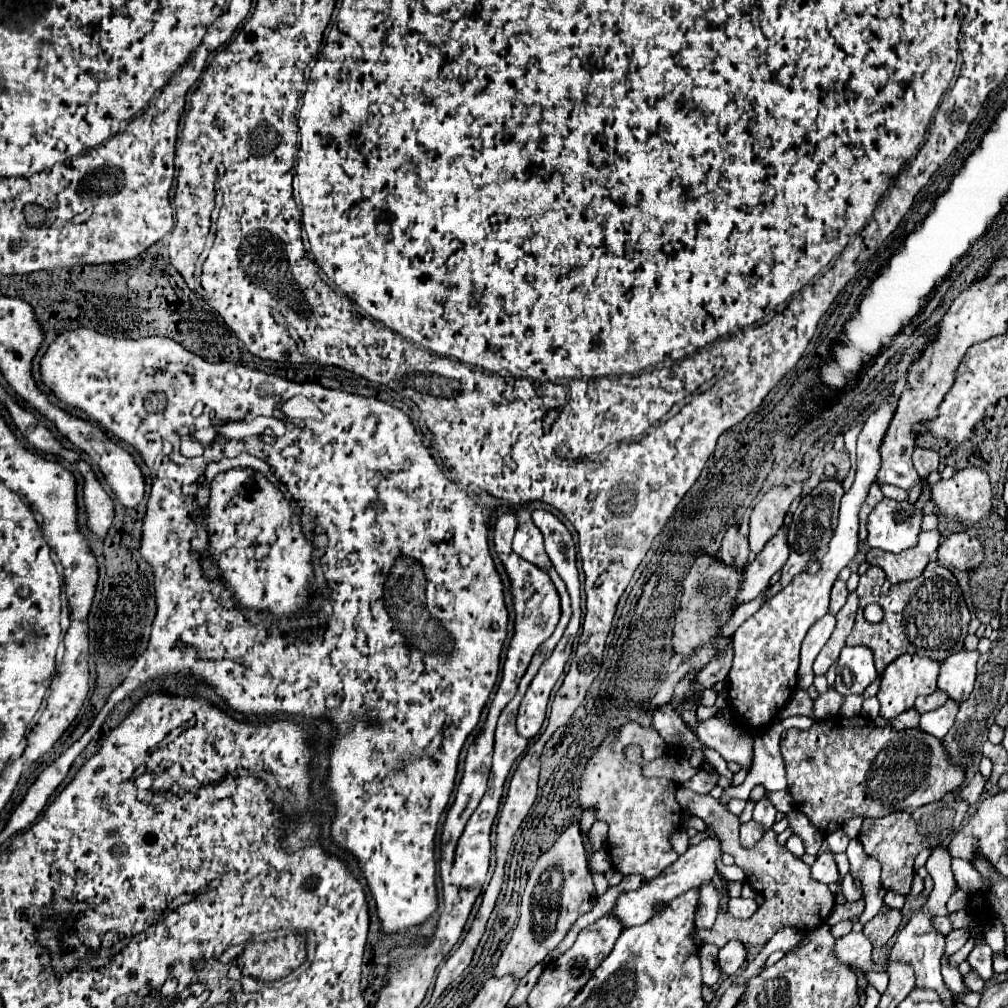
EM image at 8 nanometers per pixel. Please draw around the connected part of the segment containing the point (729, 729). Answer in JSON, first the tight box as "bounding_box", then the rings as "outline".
{"bounding_box":[680,701,752,769],"outline":[[[698,701],[684,703],[680,709],[682,721],[698,735],[698,739],[716,749],[724,759],[736,761],[742,769],[752,767],[752,737],[744,731],[742,726],[732,723],[732,721],[722,721],[711,717],[704,723],[696,721],[696,707]]]}

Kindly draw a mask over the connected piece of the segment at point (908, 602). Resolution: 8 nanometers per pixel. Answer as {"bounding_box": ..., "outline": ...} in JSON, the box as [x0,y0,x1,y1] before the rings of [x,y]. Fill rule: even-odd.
{"bounding_box":[846,563,970,671],"outline":[[[928,563],[924,573],[912,581],[892,585],[880,567],[870,567],[862,577],[856,589],[860,599],[860,607],[856,613],[856,623],[852,633],[846,639],[846,645],[856,647],[864,645],[872,649],[876,671],[882,671],[890,665],[890,661],[898,659],[904,653],[914,653],[920,657],[944,661],[952,653],[964,649],[964,637],[968,635],[970,611],[964,603],[962,591],[958,587],[956,577],[950,569],[940,563]],[[868,603],[880,603],[884,611],[884,619],[876,625],[868,623],[862,615]]]}

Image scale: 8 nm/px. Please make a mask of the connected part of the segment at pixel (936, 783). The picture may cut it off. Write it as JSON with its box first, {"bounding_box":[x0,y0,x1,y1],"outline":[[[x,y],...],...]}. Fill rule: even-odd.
{"bounding_box":[780,717,964,833],"outline":[[[864,717],[820,719],[814,721],[808,731],[788,729],[780,747],[786,763],[788,791],[796,809],[808,815],[810,821],[826,833],[840,829],[844,821],[856,815],[884,817],[894,811],[916,811],[942,799],[946,793],[956,791],[964,783],[964,771],[950,765],[940,739],[926,735],[920,729],[892,731],[890,727],[876,727]]]}

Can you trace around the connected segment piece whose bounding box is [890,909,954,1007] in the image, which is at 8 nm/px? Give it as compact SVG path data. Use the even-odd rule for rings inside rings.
M916 909L916 913L910 917L910 921L904 925L904 929L898 933L898 939L890 951L890 959L894 961L904 961L904 963L910 963L916 971L916 981L918 981L918 987L928 987L928 989L934 989L942 995L942 1003L946 1007L950 1007L954 1003L952 999L952 991L944 985L942 981L942 975L940 975L940 957L944 955L944 945L946 945L946 939L942 933L938 933L932 925L932 919L934 915L932 913L924 913L922 909Z

